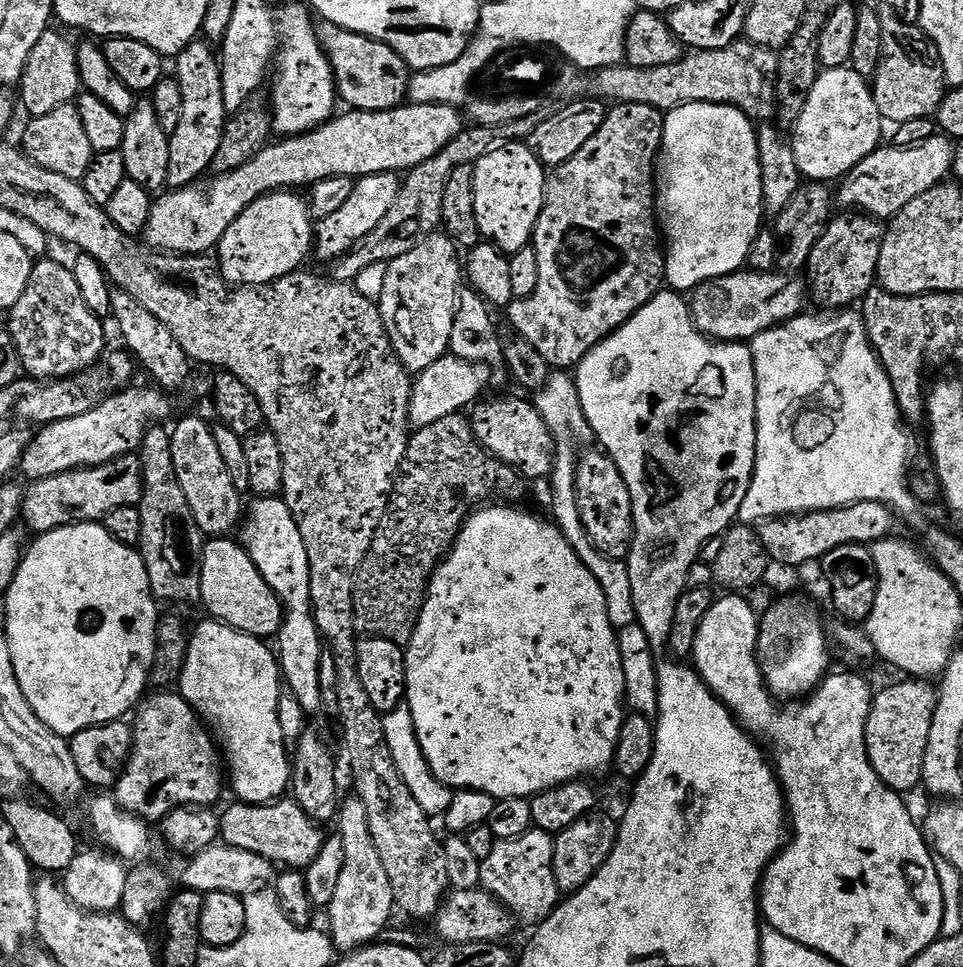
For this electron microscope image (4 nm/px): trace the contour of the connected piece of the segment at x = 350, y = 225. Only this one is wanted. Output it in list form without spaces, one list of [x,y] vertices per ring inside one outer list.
[[[392,172],[359,177],[354,183],[350,198],[342,208],[315,223],[314,256],[330,264],[351,252],[358,241],[361,241],[366,234],[370,234],[370,231],[382,222],[382,218],[386,216],[398,196],[401,183],[401,177]]]

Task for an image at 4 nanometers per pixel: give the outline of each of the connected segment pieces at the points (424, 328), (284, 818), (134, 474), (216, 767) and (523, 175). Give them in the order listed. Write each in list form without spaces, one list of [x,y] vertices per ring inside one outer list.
[[[433,234],[414,246],[410,254],[402,254],[402,258],[387,263],[386,286],[382,286],[378,307],[392,337],[392,348],[409,374],[424,372],[449,351],[450,330],[454,330],[454,314],[462,287],[459,254],[449,236]]]
[[[282,798],[266,804],[233,803],[225,812],[219,813],[219,839],[230,848],[250,850],[275,865],[304,870],[310,862],[314,862],[324,845],[325,837],[320,834],[321,827],[293,799]]]
[[[136,454],[124,455],[96,467],[70,469],[66,473],[55,474],[33,480],[24,488],[24,504],[20,507],[22,524],[29,533],[43,534],[65,524],[91,524],[103,521],[110,510],[118,506],[137,506],[144,493],[144,479],[140,457]]]
[[[160,690],[150,696],[141,699],[134,712],[136,720],[131,721],[132,752],[114,785],[117,802],[130,814],[149,822],[163,820],[175,808],[215,805],[215,800],[224,792],[224,786],[226,790],[226,772],[222,767],[221,750],[212,733],[195,709],[175,691]]]
[[[505,142],[498,148],[492,149],[481,160],[474,166],[472,174],[472,185],[474,186],[474,214],[478,218],[478,226],[480,227],[481,237],[485,241],[491,242],[498,247],[501,252],[505,254],[511,254],[522,250],[523,248],[529,247],[530,241],[533,239],[536,231],[536,223],[540,217],[541,210],[544,209],[544,189],[546,187],[546,168],[545,165],[541,164],[539,158],[532,153],[532,149],[528,147],[527,143],[524,142]]]

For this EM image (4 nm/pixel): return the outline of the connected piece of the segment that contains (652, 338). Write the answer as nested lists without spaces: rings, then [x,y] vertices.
[[[661,290],[648,304],[643,304],[622,327],[607,336],[601,344],[587,352],[574,369],[577,398],[588,422],[591,435],[600,439],[599,447],[618,466],[626,486],[630,490],[632,503],[632,548],[626,561],[636,611],[636,623],[645,631],[646,638],[654,650],[667,645],[670,626],[674,622],[674,606],[688,587],[690,566],[698,559],[706,542],[723,537],[725,532],[737,523],[740,507],[750,490],[750,482],[756,465],[756,367],[752,361],[752,349],[744,342],[717,342],[704,336],[692,322],[689,301],[672,290]]]

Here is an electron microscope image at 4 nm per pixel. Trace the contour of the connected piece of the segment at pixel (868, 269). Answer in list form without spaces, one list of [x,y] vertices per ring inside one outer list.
[[[840,215],[829,220],[828,229],[822,238],[814,242],[814,250],[810,250],[810,262],[806,269],[811,295],[818,303],[825,304],[828,310],[844,310],[855,305],[852,304],[855,300],[856,303],[863,301],[864,295],[877,283],[880,241],[884,239],[886,231],[885,225],[875,216]]]

